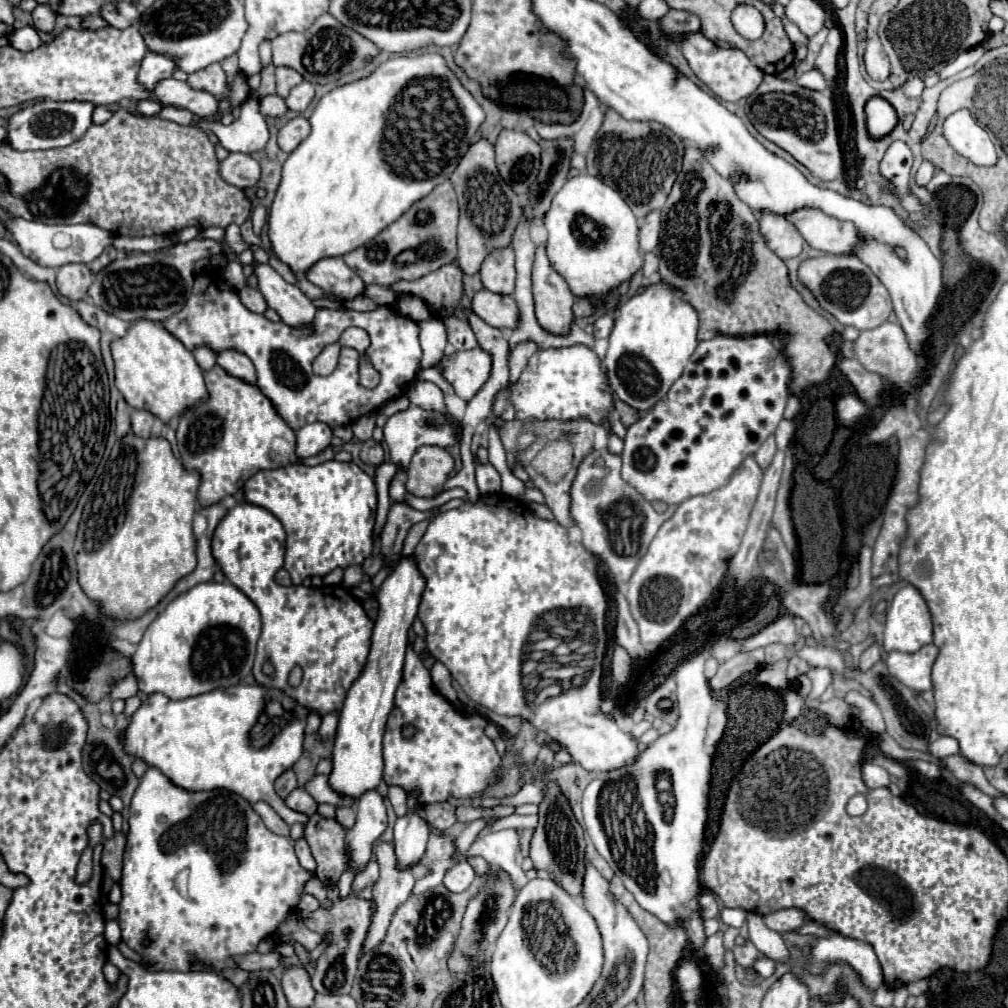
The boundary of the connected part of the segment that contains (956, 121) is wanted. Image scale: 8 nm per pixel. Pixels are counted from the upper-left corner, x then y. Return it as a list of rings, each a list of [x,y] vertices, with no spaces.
[[[967,109],[953,113],[945,121],[943,133],[951,147],[969,161],[977,165],[993,165],[997,161],[989,133],[979,127],[979,123],[971,117]]]

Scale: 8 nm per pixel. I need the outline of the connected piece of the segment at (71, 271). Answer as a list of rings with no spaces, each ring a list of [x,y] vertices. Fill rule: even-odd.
[[[63,265],[57,271],[57,289],[63,297],[71,301],[81,301],[89,297],[89,287],[93,283],[93,273],[87,265]]]

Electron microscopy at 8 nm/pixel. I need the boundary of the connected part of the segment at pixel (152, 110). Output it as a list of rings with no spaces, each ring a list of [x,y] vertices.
[[[133,101],[133,103],[129,103],[129,107],[141,111],[143,115],[155,115],[155,113],[159,113],[161,103],[155,103],[155,101]]]

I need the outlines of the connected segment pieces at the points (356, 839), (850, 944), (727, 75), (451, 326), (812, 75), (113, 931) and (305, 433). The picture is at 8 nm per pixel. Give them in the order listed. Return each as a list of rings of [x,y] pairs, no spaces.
[[[369,791],[357,801],[357,823],[347,831],[347,851],[349,851],[349,873],[343,873],[337,889],[339,897],[345,899],[351,893],[351,881],[357,873],[357,855],[369,857],[373,841],[377,841],[387,829],[387,813],[383,797],[377,791]]]
[[[839,933],[831,937],[821,937],[813,945],[809,953],[809,961],[813,973],[821,973],[829,961],[843,961],[851,965],[855,971],[859,971],[859,975],[871,989],[883,985],[883,969],[879,965],[873,947],[859,939],[851,939]]]
[[[687,33],[681,39],[681,51],[685,55],[685,59],[689,61],[693,73],[721,99],[725,101],[739,101],[749,97],[763,81],[763,71],[757,69],[743,51],[739,49],[723,49],[719,45],[715,45],[713,41],[705,39],[703,33]]]
[[[439,315],[439,319],[443,319],[443,323],[447,325],[447,333],[449,333],[449,343],[457,349],[457,351],[467,351],[467,349],[475,349],[477,347],[477,339],[473,329],[469,327],[467,321],[461,321],[459,317],[451,317],[445,319]]]
[[[817,67],[811,69],[811,71],[807,71],[807,73],[803,73],[797,79],[797,83],[799,85],[805,85],[807,89],[815,89],[815,91],[823,91],[827,87],[827,79],[825,79],[825,75]]]
[[[107,921],[105,923],[105,939],[111,945],[117,945],[121,941],[121,929],[119,929],[117,921]]]
[[[309,423],[297,431],[297,455],[301,459],[313,457],[331,445],[331,429],[321,423]]]

